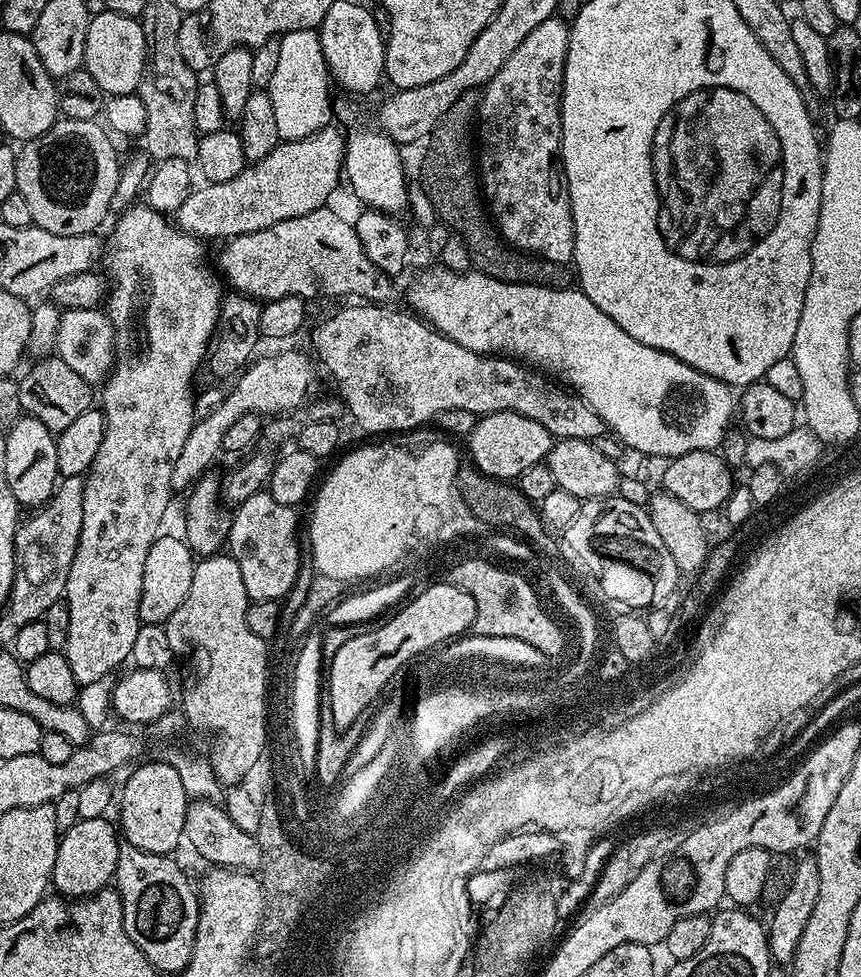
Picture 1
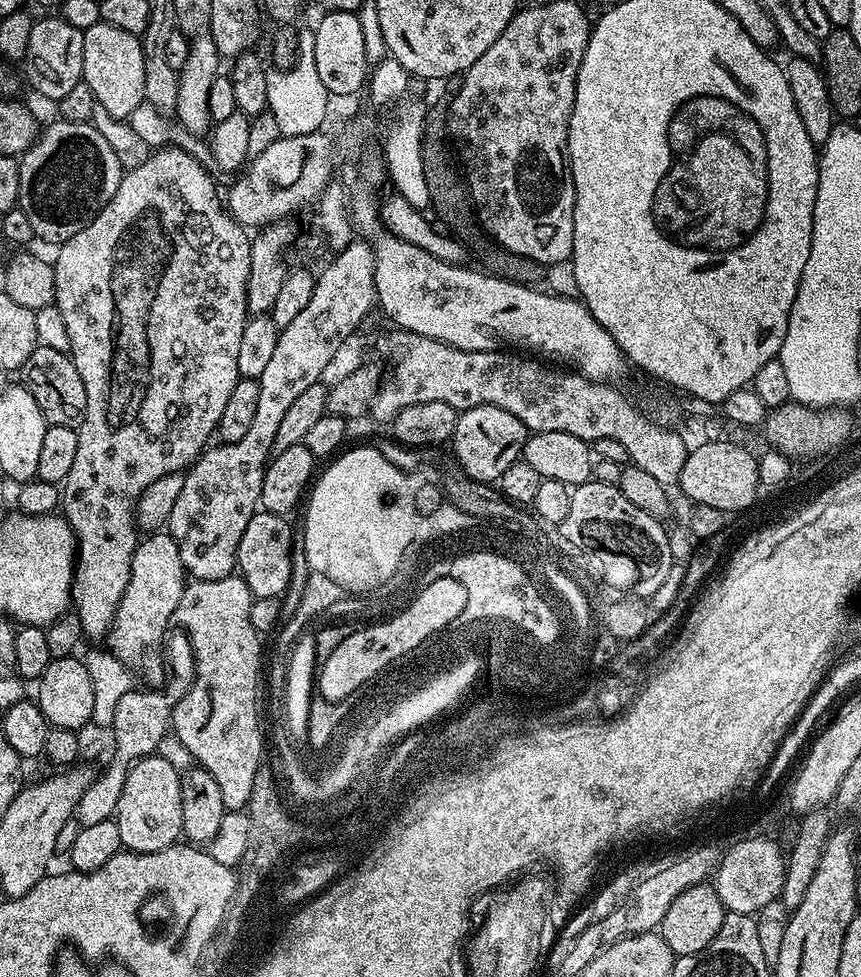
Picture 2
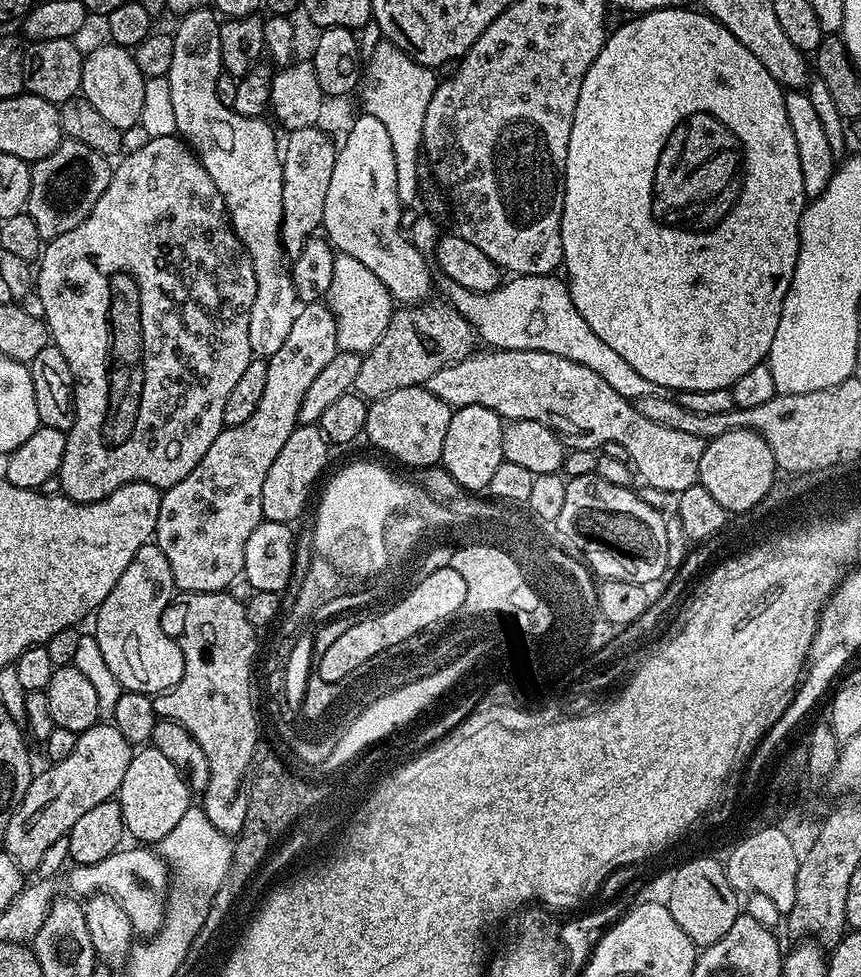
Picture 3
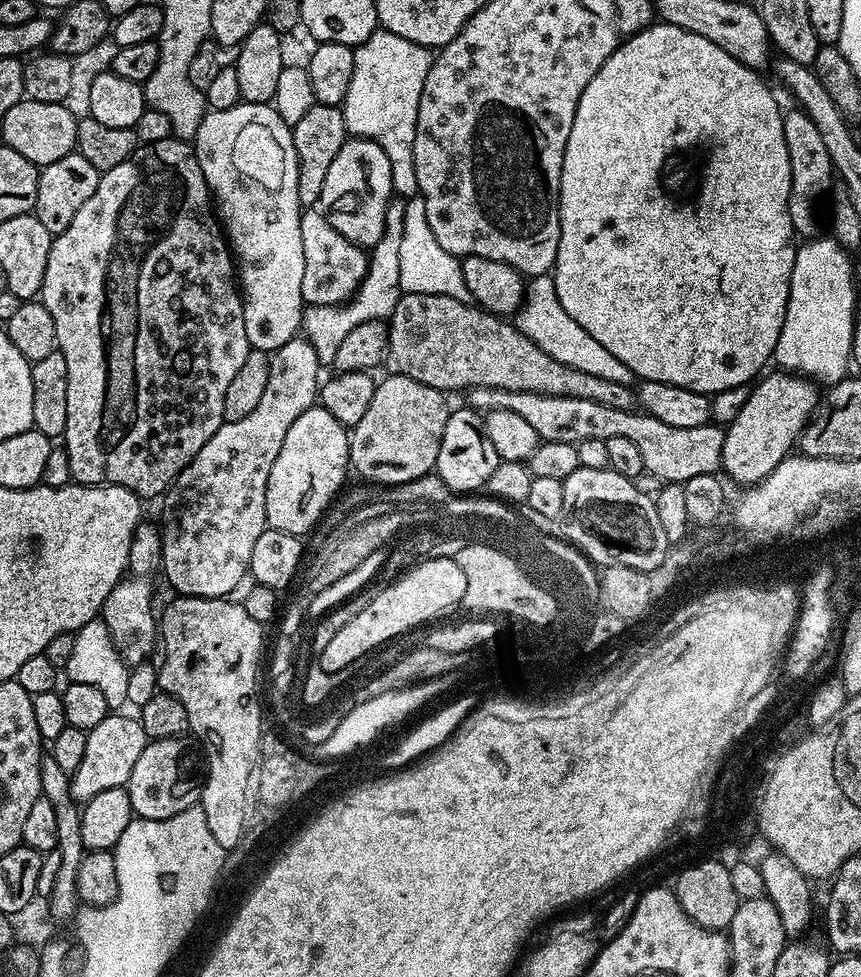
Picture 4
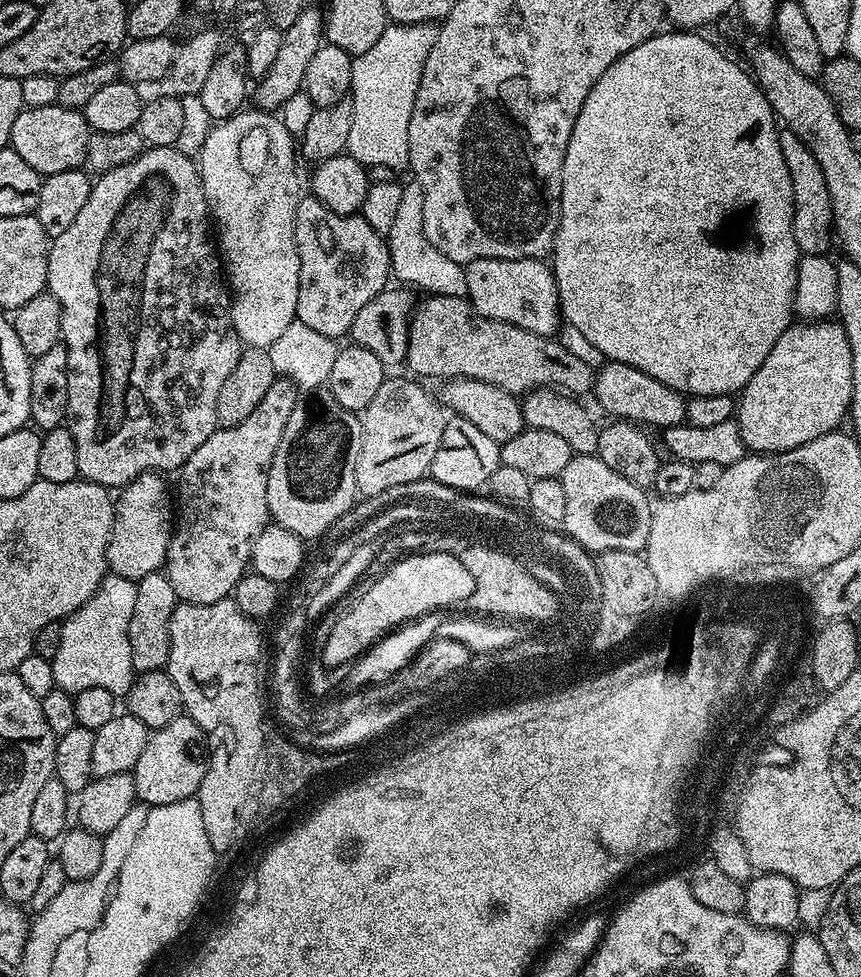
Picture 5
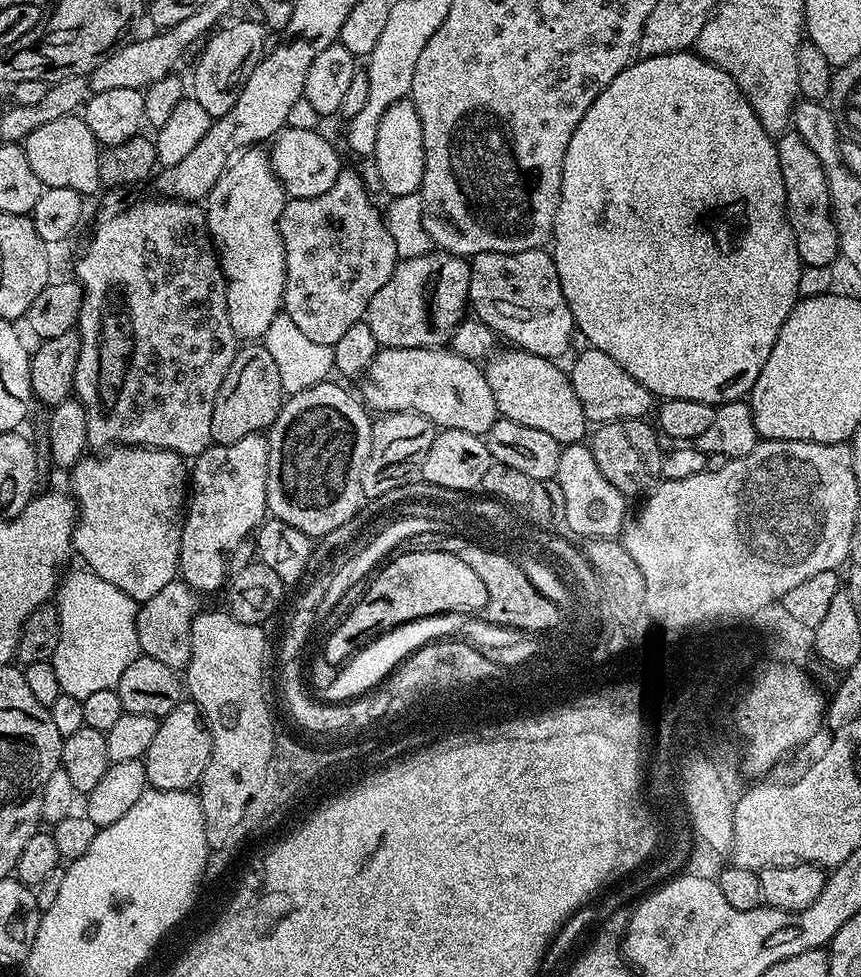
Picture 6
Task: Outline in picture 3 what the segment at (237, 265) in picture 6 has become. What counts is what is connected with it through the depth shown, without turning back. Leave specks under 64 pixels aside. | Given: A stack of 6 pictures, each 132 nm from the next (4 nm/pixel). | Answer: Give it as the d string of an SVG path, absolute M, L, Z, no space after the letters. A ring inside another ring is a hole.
M205 6L183 13L177 20L180 21L176 24L176 32L171 33L174 54L170 58L170 70L166 77L170 86L170 102L174 102L176 130L184 143L199 156L206 174L214 178L214 186L218 186L218 194L222 194L231 226L241 244L244 245L248 257L252 259L256 293L254 294L254 310L250 310L250 346L253 357L267 358L278 354L282 342L286 342L286 334L290 334L290 326L294 326L294 318L298 311L296 291L292 285L292 273L286 263L284 245L280 242L284 162L278 140L276 144L277 129L271 123L268 125L264 118L243 117L218 98L216 77L220 59L221 21L217 13L211 7Z

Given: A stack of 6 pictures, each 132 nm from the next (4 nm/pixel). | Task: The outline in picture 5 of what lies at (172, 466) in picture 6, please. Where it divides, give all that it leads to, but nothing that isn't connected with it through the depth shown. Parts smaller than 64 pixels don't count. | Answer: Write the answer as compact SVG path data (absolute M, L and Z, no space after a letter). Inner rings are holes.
M144 472L125 484L115 501L116 520L112 524L112 536L108 539L108 567L112 576L127 580L140 580L146 574L161 571L168 559L168 547L174 531L174 500L170 495L170 484L159 472Z

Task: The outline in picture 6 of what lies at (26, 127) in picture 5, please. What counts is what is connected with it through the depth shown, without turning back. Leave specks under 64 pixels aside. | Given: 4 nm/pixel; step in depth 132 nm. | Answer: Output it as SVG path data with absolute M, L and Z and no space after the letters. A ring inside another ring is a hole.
M73 114L57 118L55 122L46 122L46 126L38 126L38 130L34 130L34 134L30 134L22 143L34 175L44 183L45 188L76 190L85 198L91 198L96 191L101 191L98 166L102 146L94 134L90 134L90 126L86 126L83 115Z

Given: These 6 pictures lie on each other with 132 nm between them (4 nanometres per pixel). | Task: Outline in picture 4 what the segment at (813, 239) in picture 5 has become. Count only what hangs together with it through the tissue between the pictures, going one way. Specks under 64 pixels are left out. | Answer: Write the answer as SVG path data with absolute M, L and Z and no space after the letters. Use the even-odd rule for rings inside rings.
M792 106L792 109L787 109L784 112L782 134L786 134L786 154L790 154L790 182L792 185L790 186L790 198L788 199L788 213L792 223L792 231L797 237L804 236L800 238L819 237L821 235L820 224L822 228L822 220L821 217L820 220L816 217L816 208L818 212L818 205L825 199L834 179L830 150L826 150L826 145L822 143L822 134L818 134L818 126L799 107Z

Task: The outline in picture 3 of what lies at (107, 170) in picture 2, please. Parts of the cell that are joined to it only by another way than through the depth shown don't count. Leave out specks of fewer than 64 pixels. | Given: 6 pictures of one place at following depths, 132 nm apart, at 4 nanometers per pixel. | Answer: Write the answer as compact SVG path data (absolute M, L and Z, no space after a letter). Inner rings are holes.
M65 138L54 154L46 154L46 158L35 161L31 169L30 198L26 211L30 218L34 218L41 241L47 242L58 238L58 234L66 234L66 230L74 230L78 222L88 217L90 210L94 210L94 202L102 198L102 190L110 186L113 165L109 157L98 150L90 150L90 146L82 142Z

